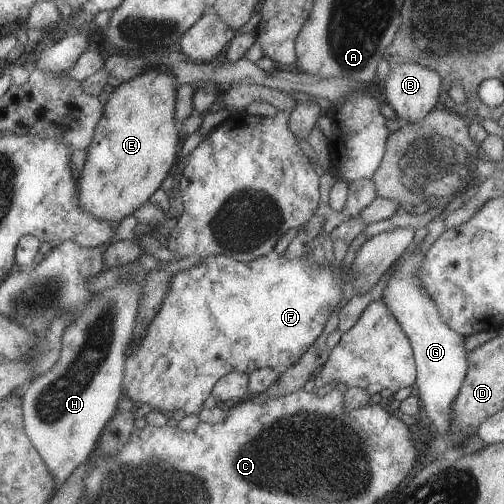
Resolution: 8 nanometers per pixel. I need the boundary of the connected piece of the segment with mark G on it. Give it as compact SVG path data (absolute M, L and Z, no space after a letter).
M436 216L428 225L428 232L419 248L417 250L410 251L409 248L405 250L404 254L397 260L397 266L391 277L389 278L385 289L381 295L381 301L389 308L389 311L393 314L395 321L401 326L401 331L407 336L409 340L412 356L414 359L414 364L416 367L416 380L415 386L417 386L417 392L419 393L419 398L421 404L423 404L425 409L425 415L431 420L433 428L437 431L439 435L447 435L452 432L452 405L461 389L463 380L466 379L466 373L468 370L468 363L466 360L466 352L463 348L464 338L459 334L456 334L453 330L450 330L439 317L436 307L433 302L426 296L426 293L420 288L418 284L418 275L416 270L422 262L426 248L430 246L431 243L437 239L437 236L444 229L444 220Z

